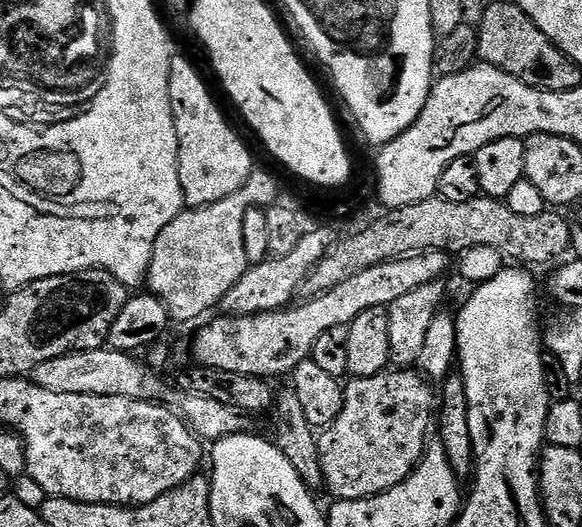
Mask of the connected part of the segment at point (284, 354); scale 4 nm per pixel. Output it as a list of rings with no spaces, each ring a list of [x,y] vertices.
[[[440,249],[412,253],[408,257],[378,263],[378,267],[369,267],[351,279],[346,279],[346,283],[338,283],[338,287],[330,291],[301,300],[301,305],[293,303],[287,309],[249,317],[213,316],[209,325],[199,326],[201,329],[192,341],[192,357],[196,360],[193,362],[206,369],[221,369],[265,379],[280,377],[283,373],[284,376],[290,375],[298,363],[311,358],[314,343],[318,343],[319,337],[326,335],[326,331],[349,326],[354,319],[358,319],[358,315],[362,315],[362,311],[370,311],[370,307],[387,309],[402,299],[402,295],[418,287],[426,287],[426,283],[441,280],[448,269],[448,261],[449,254]]]

